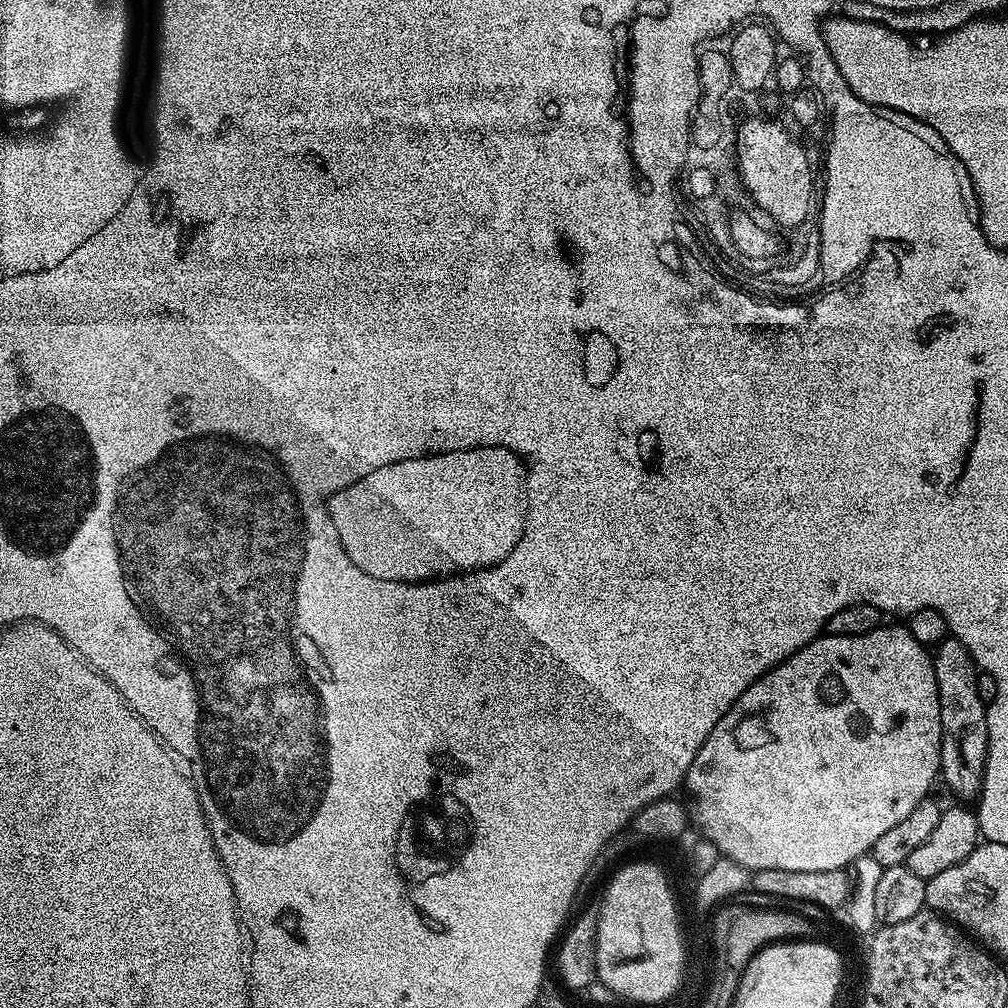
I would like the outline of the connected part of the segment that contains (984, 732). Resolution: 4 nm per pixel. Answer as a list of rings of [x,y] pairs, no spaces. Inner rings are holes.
[[[945,638],[935,645],[932,665],[942,710],[940,776],[958,795],[975,797],[984,784],[984,767],[988,757],[988,710],[978,694],[980,672],[970,650],[957,638]]]

